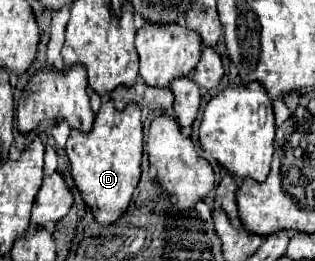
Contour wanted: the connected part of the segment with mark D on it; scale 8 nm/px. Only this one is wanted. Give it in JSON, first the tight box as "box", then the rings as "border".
{"box":[66,100,142,226],"border":[[[112,100],[104,102],[96,120],[94,128],[88,134],[82,134],[80,130],[72,130],[66,142],[66,154],[70,160],[70,172],[74,178],[76,188],[80,190],[80,196],[84,204],[92,210],[96,224],[110,226],[114,224],[130,206],[132,194],[140,180],[140,160],[142,160],[142,122],[140,122],[140,108],[126,106],[124,112],[118,112],[112,106]]]}

